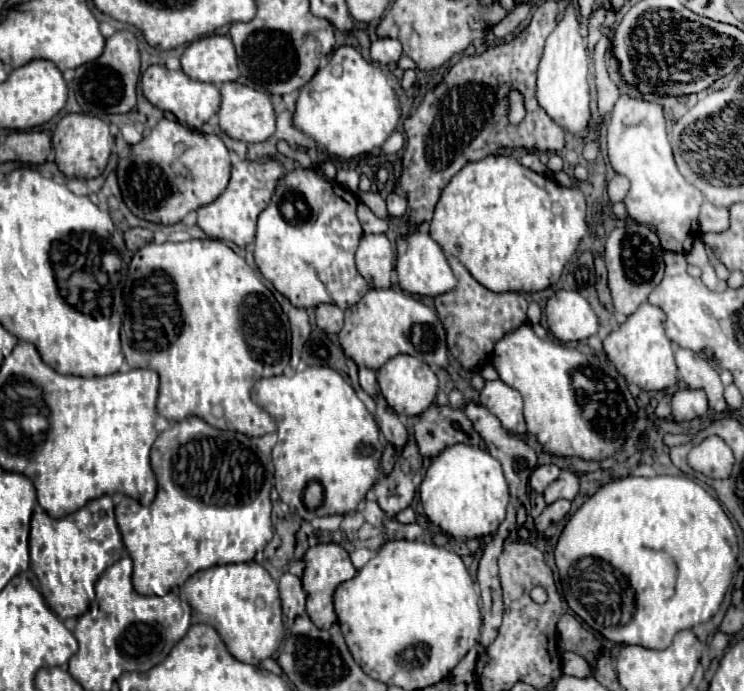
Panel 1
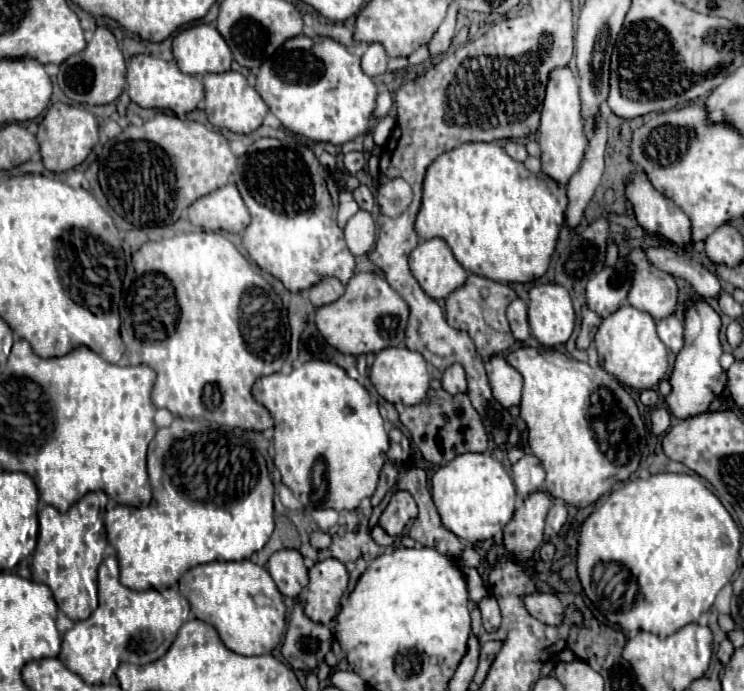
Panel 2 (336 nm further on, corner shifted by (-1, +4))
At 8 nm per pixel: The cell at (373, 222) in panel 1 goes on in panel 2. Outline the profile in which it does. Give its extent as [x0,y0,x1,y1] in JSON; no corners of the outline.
[352,184,374,210]

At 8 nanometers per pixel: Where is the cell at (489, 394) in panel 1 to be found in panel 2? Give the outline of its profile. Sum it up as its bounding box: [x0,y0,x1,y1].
[486,356,522,408]

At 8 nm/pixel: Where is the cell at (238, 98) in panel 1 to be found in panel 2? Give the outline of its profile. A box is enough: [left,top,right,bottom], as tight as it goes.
[204,70,268,134]

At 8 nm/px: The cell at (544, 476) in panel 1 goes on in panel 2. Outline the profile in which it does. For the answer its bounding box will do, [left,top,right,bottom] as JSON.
[512,454,544,496]

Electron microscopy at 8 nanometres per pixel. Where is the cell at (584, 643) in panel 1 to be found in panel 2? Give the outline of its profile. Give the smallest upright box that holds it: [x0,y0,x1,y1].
[524,592,564,624]

